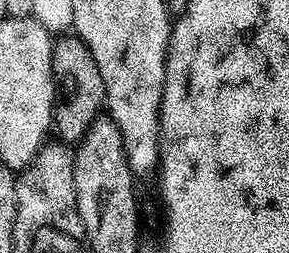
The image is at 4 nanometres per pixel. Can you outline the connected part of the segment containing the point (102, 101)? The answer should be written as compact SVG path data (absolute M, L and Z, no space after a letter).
M74 33L64 34L54 40L51 49L51 71L55 74L55 85L61 96L55 104L54 134L59 134L56 135L58 142L64 145L77 145L104 110L107 101L105 81L101 81L97 61L93 61L89 49Z

